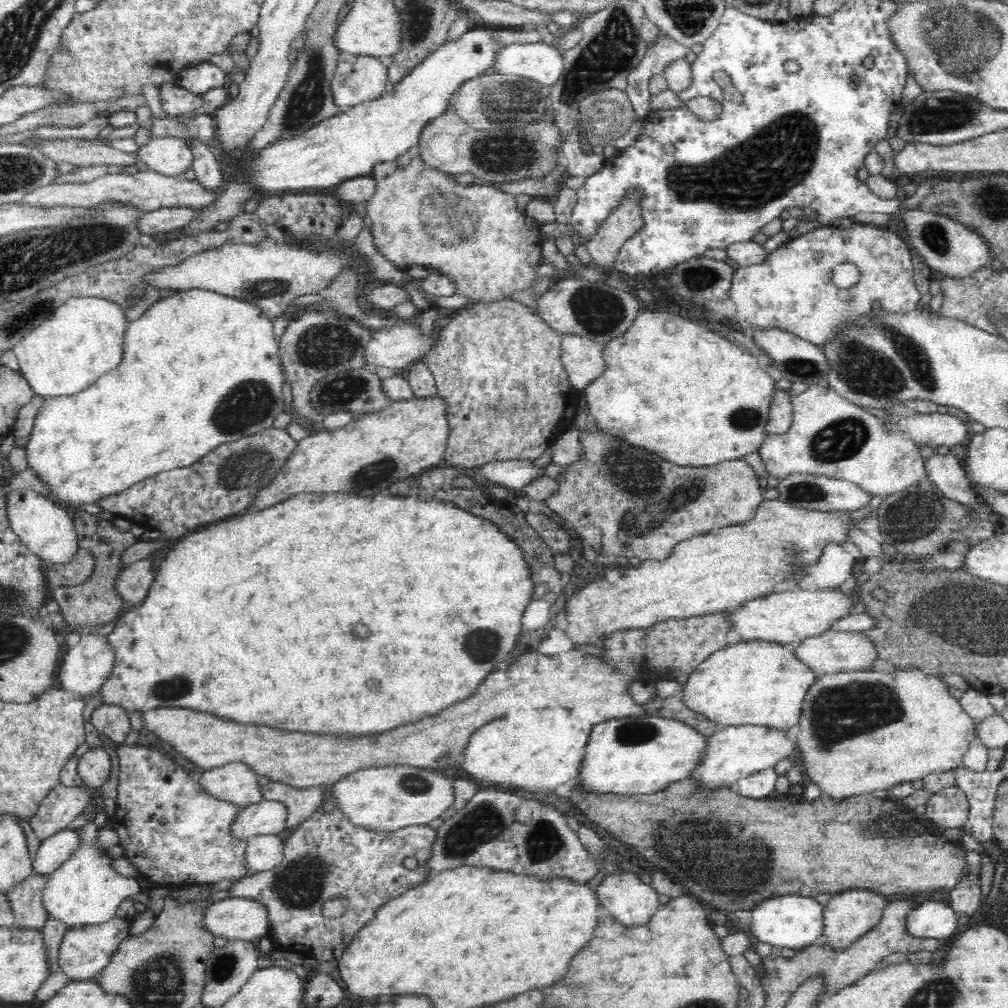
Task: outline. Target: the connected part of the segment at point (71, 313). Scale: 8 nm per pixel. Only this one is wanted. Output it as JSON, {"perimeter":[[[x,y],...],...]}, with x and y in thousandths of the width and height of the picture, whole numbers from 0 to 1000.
{"perimeter":[[[71,296],[58,305],[50,314],[38,320],[26,333],[22,334],[14,343],[13,348],[17,353],[20,369],[29,379],[38,397],[53,394],[69,393],[91,379],[117,365],[122,354],[123,334],[126,321],[129,317],[125,314],[124,307],[119,303],[102,296]]]}

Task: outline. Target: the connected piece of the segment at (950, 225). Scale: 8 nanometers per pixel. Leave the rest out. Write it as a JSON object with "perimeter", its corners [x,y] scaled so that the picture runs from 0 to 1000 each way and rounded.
{"perimeter":[[[894,208],[892,216],[900,223],[901,243],[909,246],[919,262],[946,277],[962,274],[965,270],[982,263],[984,258],[981,245],[970,232],[964,230],[958,222],[942,218],[926,210],[912,208]]]}

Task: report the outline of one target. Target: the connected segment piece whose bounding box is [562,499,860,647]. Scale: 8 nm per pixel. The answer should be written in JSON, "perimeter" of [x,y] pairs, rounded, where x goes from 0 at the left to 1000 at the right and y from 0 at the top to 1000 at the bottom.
{"perimeter":[[[773,495],[771,496],[758,496],[754,501],[751,502],[750,508],[748,509],[748,512],[744,515],[741,516],[740,518],[730,520],[730,522],[724,522],[724,523],[718,523],[718,524],[712,524],[712,526],[704,527],[701,530],[690,532],[688,534],[685,534],[683,536],[679,536],[676,539],[673,539],[668,545],[667,548],[664,550],[662,554],[659,554],[659,556],[638,556],[635,558],[635,562],[633,563],[623,563],[623,565],[619,565],[619,567],[616,567],[617,571],[613,573],[610,577],[603,577],[600,572],[597,572],[594,575],[588,576],[588,577],[581,577],[577,583],[574,585],[571,585],[563,595],[562,595],[561,598],[561,603],[560,603],[560,617],[562,617],[562,623],[558,625],[560,627],[560,631],[563,631],[563,635],[567,637],[567,641],[597,641],[601,635],[605,635],[609,629],[621,629],[621,627],[637,627],[637,625],[643,625],[643,623],[648,623],[651,621],[651,619],[656,618],[659,615],[663,614],[680,614],[681,612],[686,612],[686,611],[690,611],[690,610],[697,610],[700,608],[705,608],[708,606],[715,606],[716,604],[728,604],[731,603],[732,601],[735,601],[737,598],[740,596],[752,593],[752,592],[757,592],[758,590],[762,590],[764,587],[767,587],[770,584],[776,583],[776,577],[779,577],[779,571],[780,570],[789,570],[789,569],[781,569],[782,565],[784,565],[784,558],[786,558],[786,555],[782,555],[782,549],[786,545],[792,545],[794,547],[794,553],[791,555],[791,558],[793,560],[805,560],[805,562],[808,562],[810,558],[812,558],[812,554],[813,554],[813,549],[815,548],[815,545],[817,542],[819,542],[820,538],[827,537],[829,539],[835,539],[838,535],[842,534],[841,533],[841,526],[843,524],[852,524],[853,520],[850,519],[851,514],[853,513],[853,510],[845,510],[843,508],[838,508],[838,507],[832,507],[832,508],[810,508],[809,506],[798,506],[796,504],[790,504],[782,501],[780,498],[774,497]]]}

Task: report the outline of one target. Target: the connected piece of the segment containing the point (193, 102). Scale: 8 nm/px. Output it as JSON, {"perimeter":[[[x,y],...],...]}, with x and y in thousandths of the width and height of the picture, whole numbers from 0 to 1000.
{"perimeter":[[[173,80],[161,81],[155,85],[157,97],[159,97],[159,109],[167,116],[175,113],[183,113],[198,107],[201,96],[192,96],[188,92],[179,88]]]}

